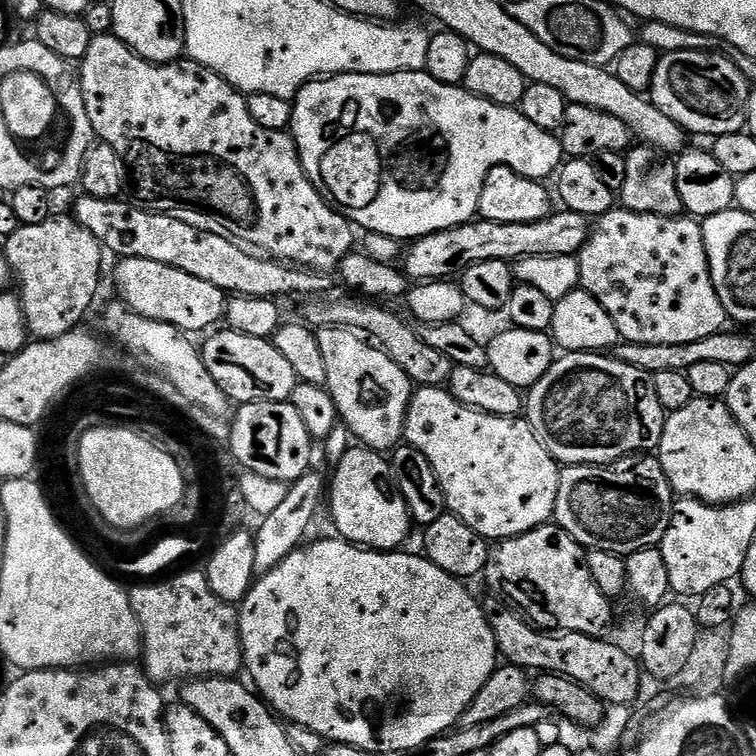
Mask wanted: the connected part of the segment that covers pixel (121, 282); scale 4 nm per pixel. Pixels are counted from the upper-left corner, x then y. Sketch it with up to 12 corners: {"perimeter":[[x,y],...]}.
{"perimeter":[[123,258],[117,297],[142,318],[207,333],[226,293],[150,258]]}

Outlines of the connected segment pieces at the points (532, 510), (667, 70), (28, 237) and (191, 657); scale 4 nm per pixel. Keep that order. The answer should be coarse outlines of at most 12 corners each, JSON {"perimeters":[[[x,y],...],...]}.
{"perimeters":[[[417,387],[403,439],[488,541],[553,519],[562,468],[527,419]],[[719,51],[666,52],[650,99],[685,132],[744,128],[750,85]],[[71,215],[2,246],[29,333],[79,329],[106,253]],[[203,571],[130,592],[145,674],[239,677],[237,605]]]}

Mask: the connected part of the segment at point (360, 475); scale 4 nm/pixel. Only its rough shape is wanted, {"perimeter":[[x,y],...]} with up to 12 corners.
{"perimeter":[[349,447],[330,478],[349,544],[403,549],[414,521],[381,453]]}

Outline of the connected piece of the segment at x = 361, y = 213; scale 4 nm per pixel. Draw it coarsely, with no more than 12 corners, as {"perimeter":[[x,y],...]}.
{"perimeter":[[427,70],[294,97],[309,182],[401,242],[544,182],[559,135]]}

